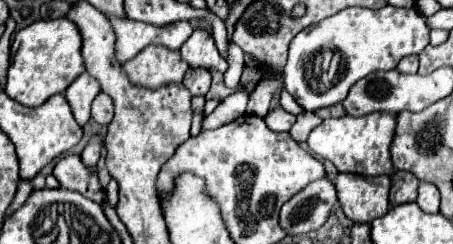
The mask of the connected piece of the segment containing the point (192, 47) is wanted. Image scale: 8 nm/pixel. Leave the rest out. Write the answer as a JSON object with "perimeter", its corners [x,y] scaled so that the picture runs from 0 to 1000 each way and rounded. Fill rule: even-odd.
{"perimeter":[[[428,123],[428,139],[402,180],[397,221],[415,270],[450,270],[455,287],[472,279],[486,295],[503,279],[499,246],[477,205],[468,139],[455,123]]]}

